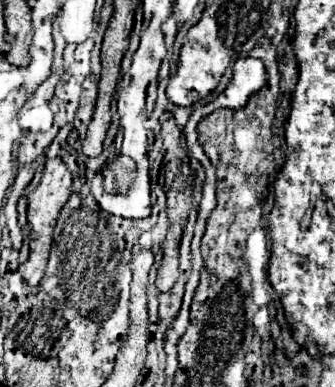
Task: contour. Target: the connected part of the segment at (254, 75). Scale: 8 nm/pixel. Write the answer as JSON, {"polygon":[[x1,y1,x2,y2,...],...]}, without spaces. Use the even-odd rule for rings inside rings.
{"polygon":[[253,57,239,59,233,65,233,79,229,81,227,89,215,101,211,101,211,103,203,105,201,109,193,111,193,115,189,117,187,127,185,127,185,139,197,139,195,127,201,121,201,117,213,113,219,107,233,107,233,109,243,107,247,103,249,95,259,91,263,85,265,85,265,67,263,67,263,63,259,59,253,59]]}

